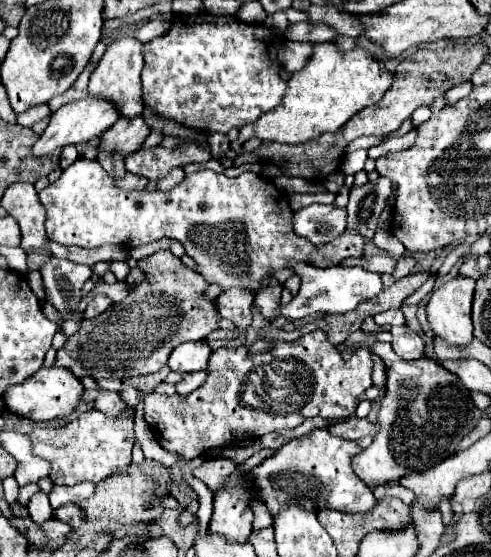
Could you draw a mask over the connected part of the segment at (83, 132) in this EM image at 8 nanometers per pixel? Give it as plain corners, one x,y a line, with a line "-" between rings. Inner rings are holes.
88,96
84,100
66,104
66,106
58,108
52,114
46,130
40,134
40,138
32,146
32,154
40,158
40,156
48,156
50,152
54,152
58,148
64,148
68,144
76,146
76,144
88,142
88,140
100,136
104,130
108,130
118,118
120,118
120,114
116,114
116,108
110,102
104,102
104,98
92,98
92,96

